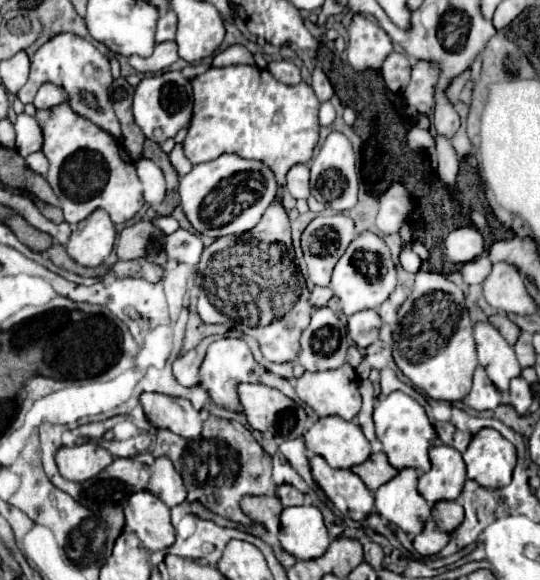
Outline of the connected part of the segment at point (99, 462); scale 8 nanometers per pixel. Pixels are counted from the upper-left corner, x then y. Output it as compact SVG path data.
M82 443L76 447L62 447L56 453L56 463L60 475L68 481L86 481L96 477L104 467L112 463L112 455L96 445L96 443Z

